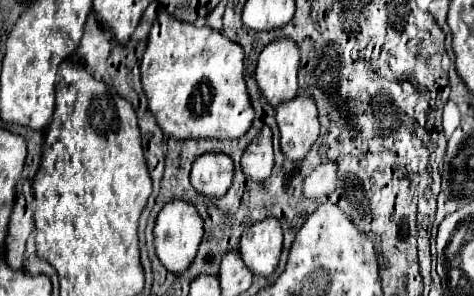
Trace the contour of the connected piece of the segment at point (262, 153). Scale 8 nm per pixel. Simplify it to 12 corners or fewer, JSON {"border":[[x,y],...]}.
{"border":[[269,127],[249,143],[241,159],[245,177],[269,179],[273,143]]}

